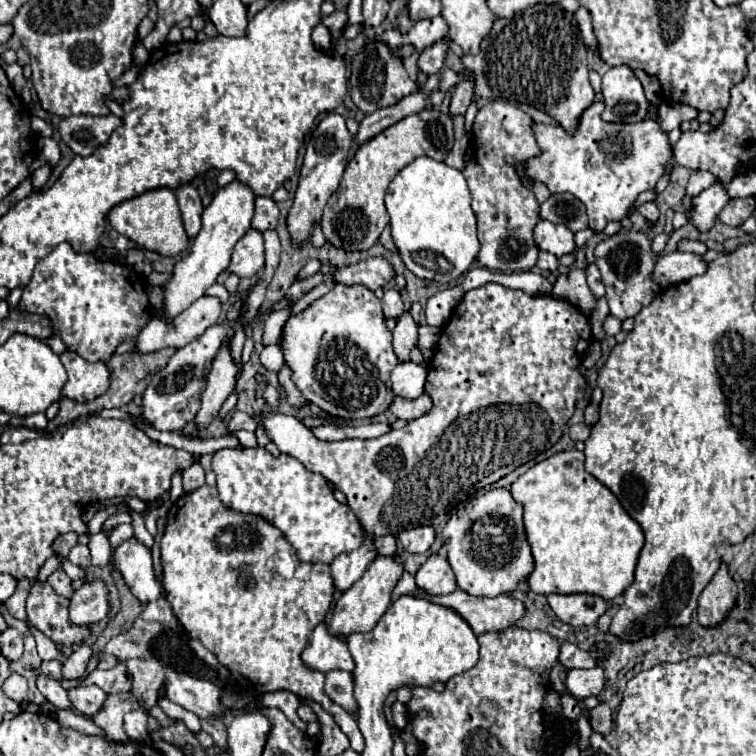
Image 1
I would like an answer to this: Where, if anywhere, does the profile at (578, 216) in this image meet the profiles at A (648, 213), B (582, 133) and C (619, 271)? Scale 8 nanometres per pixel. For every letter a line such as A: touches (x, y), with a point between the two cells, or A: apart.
A: apart
B: touches (578, 199)
C: apart

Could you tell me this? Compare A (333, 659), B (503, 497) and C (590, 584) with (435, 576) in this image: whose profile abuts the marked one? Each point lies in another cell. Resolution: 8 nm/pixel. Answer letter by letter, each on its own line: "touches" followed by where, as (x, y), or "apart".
A: apart
B: touches (451, 568)
C: apart

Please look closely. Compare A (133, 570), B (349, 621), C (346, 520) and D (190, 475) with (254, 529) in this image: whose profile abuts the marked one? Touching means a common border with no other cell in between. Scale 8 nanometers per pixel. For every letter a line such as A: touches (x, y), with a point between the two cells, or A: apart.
A: touches (162, 588)
B: touches (330, 610)
C: touches (258, 515)
D: touches (195, 489)

